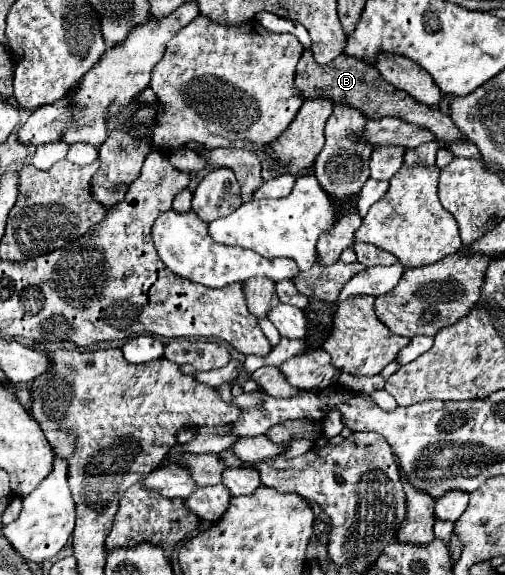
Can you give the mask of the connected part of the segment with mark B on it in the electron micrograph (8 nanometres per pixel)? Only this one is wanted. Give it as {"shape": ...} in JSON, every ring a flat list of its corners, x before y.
{"shape":[[305,49,299,63,297,63,295,87,301,91,301,95,305,99,329,97,335,103,343,103,343,105,349,105,349,107,363,111,371,119,397,117,397,119,403,119,407,123,421,125,425,129,431,129,431,133,435,133,437,141,443,145,447,145,449,141,455,141,457,137,463,137,461,131,453,125,449,115,443,115,439,109,431,109,423,103,417,103,405,91,399,91,393,85,389,85,373,65,367,65,361,59,347,59,345,55,339,55,335,61,331,61,327,65,319,65,313,59,311,49]]}

